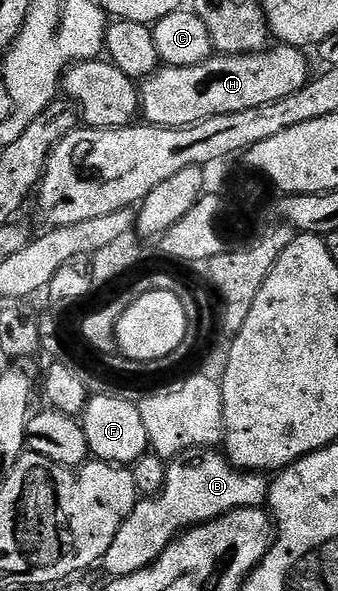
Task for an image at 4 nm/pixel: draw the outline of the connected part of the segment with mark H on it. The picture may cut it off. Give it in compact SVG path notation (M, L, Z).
M283 43L273 47L265 48L258 53L233 53L231 55L213 55L208 60L203 61L200 65L194 67L161 67L152 74L151 77L145 77L139 86L140 91L140 113L143 120L149 125L165 125L168 129L177 129L178 127L186 127L187 125L197 125L200 121L210 119L214 115L230 115L234 111L250 111L250 107L262 107L262 103L274 103L274 99L286 99L286 95L294 95L294 91L298 91L303 85L310 80L310 72L308 73L308 61L304 58L305 50L300 47L293 47Z

